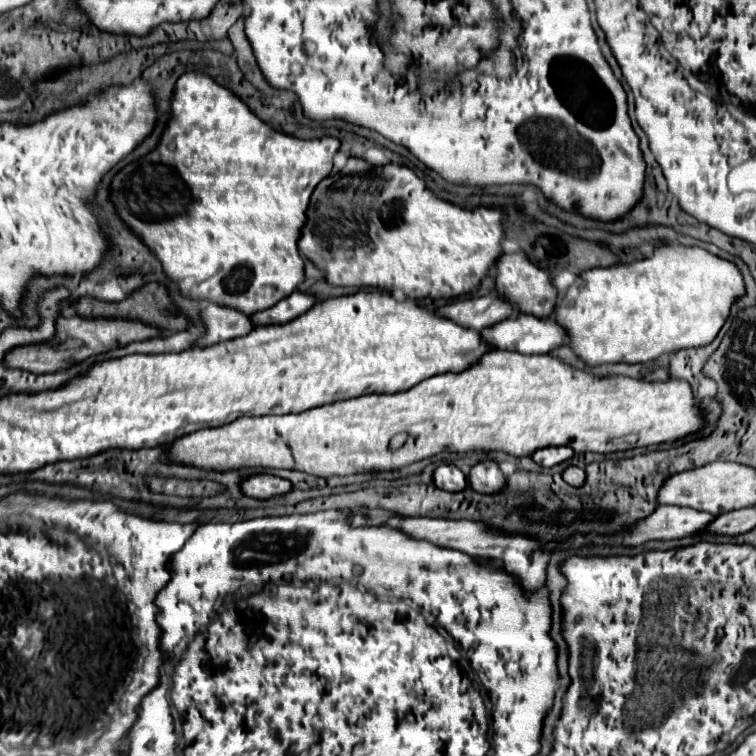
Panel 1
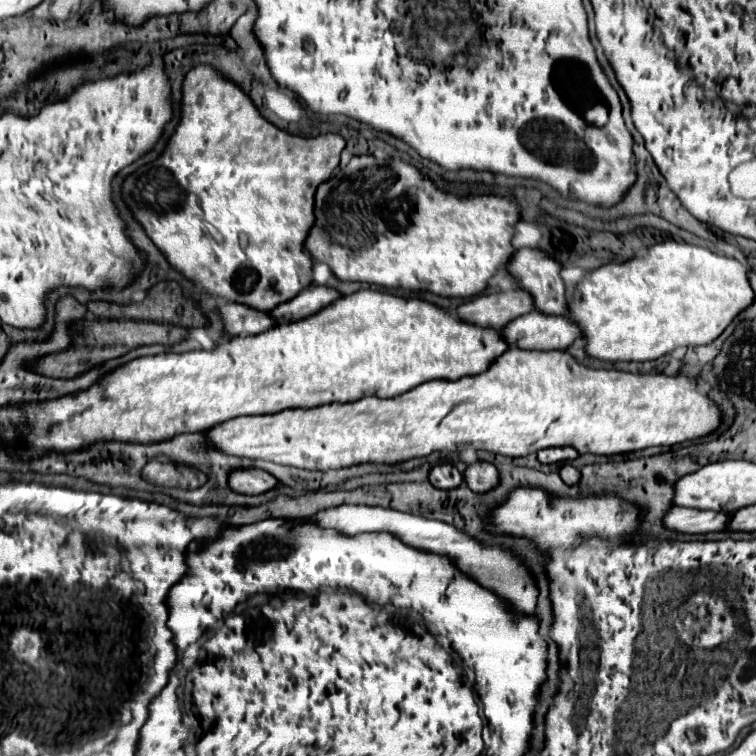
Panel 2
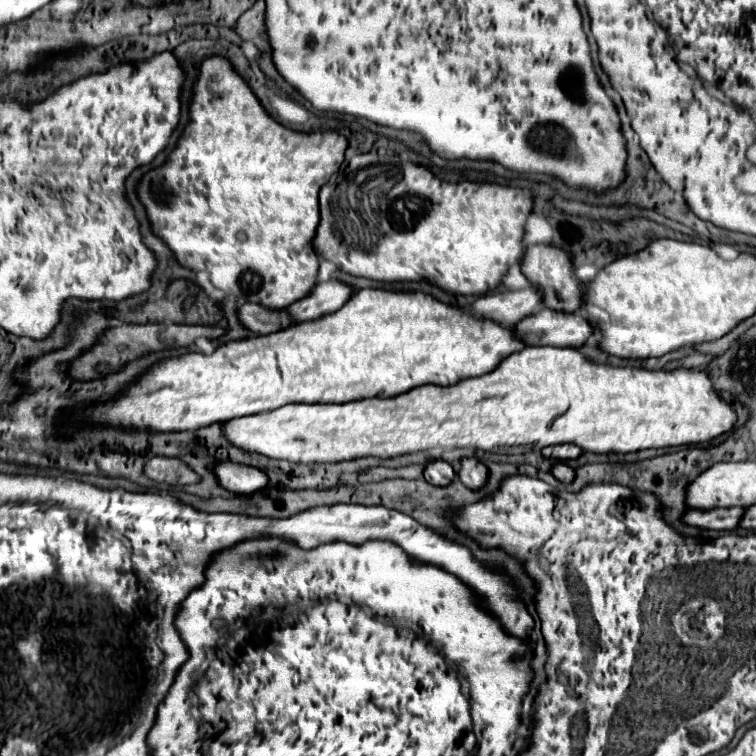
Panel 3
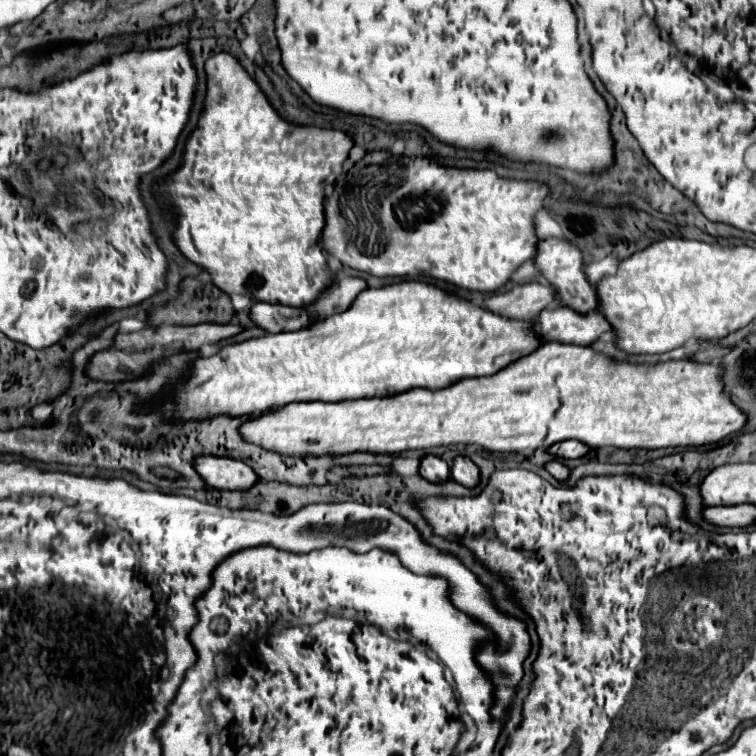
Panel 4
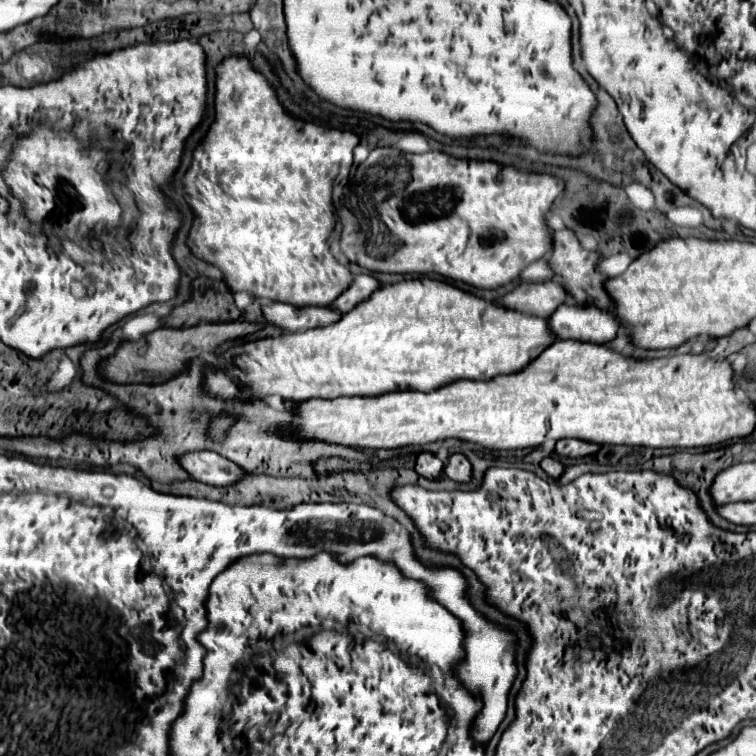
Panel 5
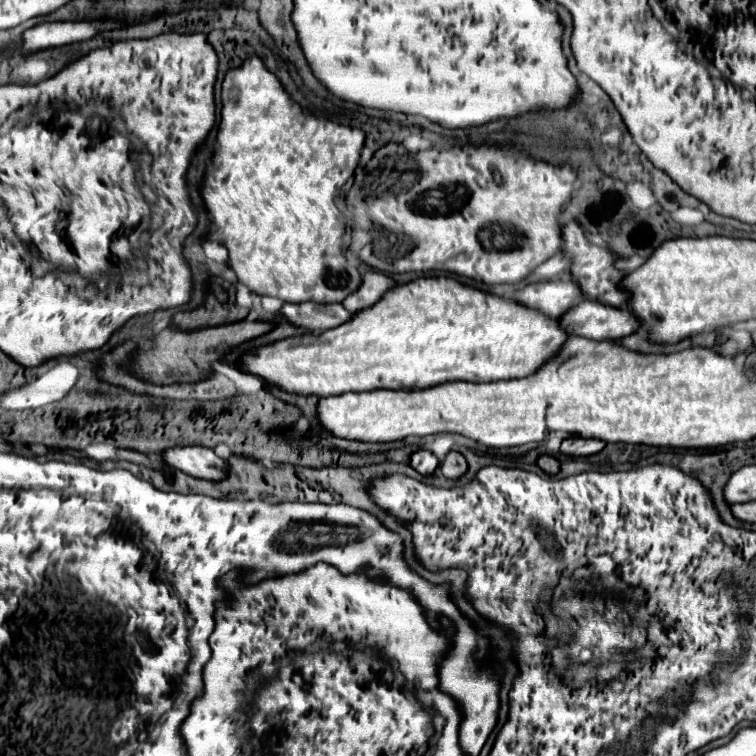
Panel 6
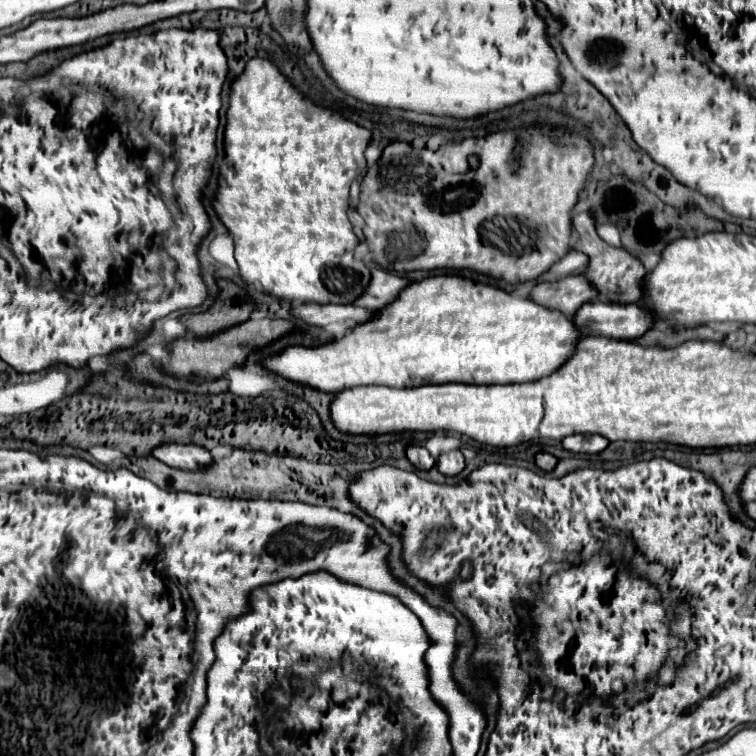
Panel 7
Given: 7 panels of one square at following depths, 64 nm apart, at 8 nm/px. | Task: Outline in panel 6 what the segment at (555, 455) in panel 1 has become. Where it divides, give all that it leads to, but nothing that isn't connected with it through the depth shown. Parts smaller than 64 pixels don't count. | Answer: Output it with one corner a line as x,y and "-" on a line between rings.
566,438
560,446
560,452
568,456
590,456
600,452
604,446
606,442
598,438

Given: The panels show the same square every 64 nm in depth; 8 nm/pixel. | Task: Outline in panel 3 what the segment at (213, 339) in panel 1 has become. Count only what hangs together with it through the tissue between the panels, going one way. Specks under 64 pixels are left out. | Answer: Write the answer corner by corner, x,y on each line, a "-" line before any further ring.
244,304
238,310
238,316
246,328
250,328
254,334
268,334
278,332
292,326
294,320
290,312
286,310
272,310
260,304

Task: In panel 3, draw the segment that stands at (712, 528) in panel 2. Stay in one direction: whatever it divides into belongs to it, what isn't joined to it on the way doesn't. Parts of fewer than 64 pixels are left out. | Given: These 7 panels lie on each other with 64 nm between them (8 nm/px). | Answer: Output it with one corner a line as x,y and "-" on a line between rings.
710,508
710,510
688,510
684,514
684,522
690,526
706,528
706,530
734,530
744,518
746,508

